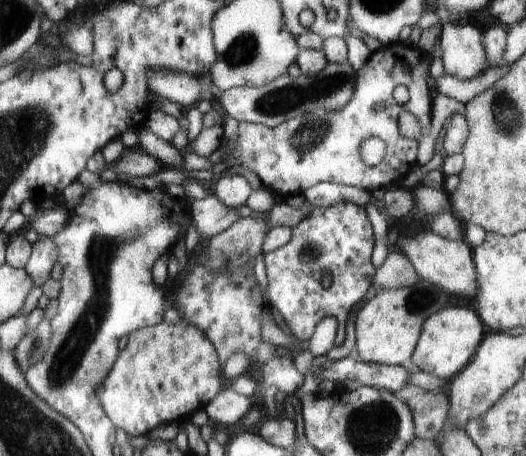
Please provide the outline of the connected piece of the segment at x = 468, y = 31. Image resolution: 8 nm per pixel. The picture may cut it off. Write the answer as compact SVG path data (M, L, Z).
M443 24L439 47L445 73L459 80L471 80L485 72L487 58L483 31L475 25Z

